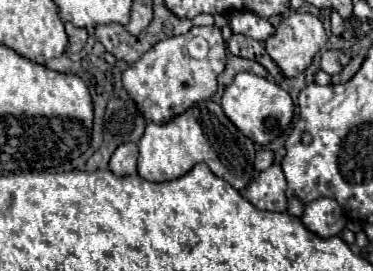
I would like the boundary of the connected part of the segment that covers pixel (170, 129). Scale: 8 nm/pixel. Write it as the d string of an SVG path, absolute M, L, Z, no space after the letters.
M204 100L198 102L194 106L190 106L186 112L174 116L172 120L164 122L164 124L156 124L156 122L148 122L144 136L138 142L140 148L140 156L138 156L138 174L144 180L150 182L166 182L166 180L174 180L184 176L196 162L204 162L218 178L226 180L232 188L242 190L244 186L250 184L250 180L254 178L256 170L254 170L254 142L250 138L246 138L222 112L220 104L216 104L214 100Z

